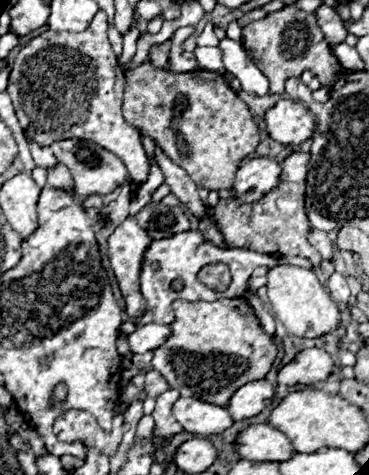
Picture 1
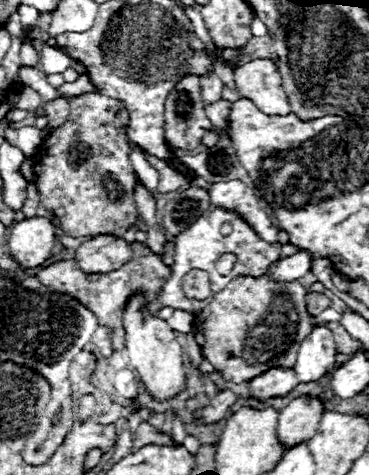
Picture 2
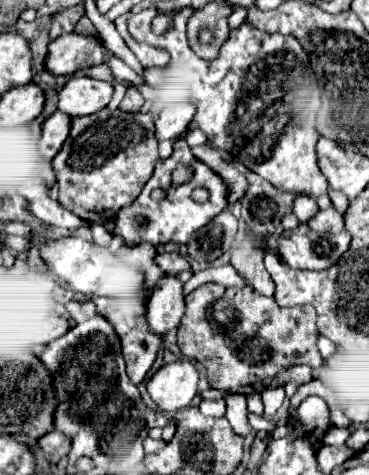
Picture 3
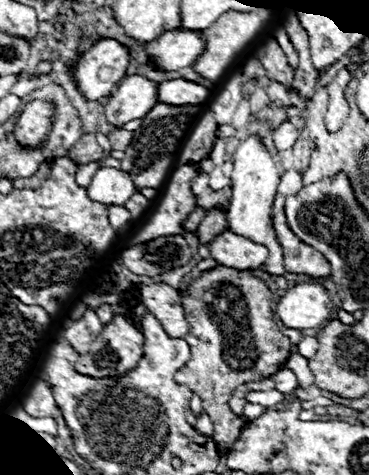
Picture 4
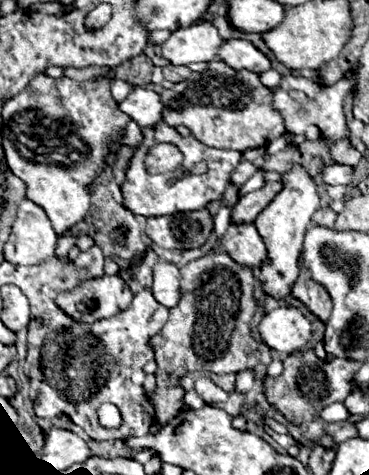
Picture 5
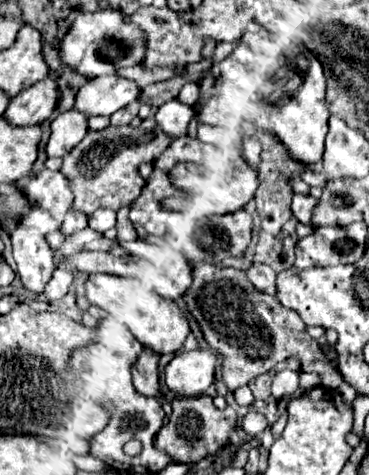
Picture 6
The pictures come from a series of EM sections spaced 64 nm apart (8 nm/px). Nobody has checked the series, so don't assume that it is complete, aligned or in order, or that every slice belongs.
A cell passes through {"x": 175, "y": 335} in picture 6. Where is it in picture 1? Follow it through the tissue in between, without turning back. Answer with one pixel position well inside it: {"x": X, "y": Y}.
{"x": 301, "y": 303}

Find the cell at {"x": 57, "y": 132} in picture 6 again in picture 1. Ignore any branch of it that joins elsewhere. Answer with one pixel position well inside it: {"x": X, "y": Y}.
{"x": 249, "y": 400}

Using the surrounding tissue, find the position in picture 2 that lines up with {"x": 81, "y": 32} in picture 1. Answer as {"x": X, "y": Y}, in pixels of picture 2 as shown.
{"x": 87, "y": 28}

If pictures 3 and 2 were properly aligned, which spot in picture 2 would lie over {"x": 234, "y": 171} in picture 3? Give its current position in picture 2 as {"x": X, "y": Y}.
{"x": 254, "y": 194}

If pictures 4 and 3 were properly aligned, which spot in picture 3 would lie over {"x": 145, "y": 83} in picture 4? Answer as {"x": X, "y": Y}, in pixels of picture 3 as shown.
{"x": 71, "y": 97}

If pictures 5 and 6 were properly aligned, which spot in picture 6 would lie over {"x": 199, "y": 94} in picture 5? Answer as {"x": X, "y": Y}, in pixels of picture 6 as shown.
{"x": 121, "y": 142}

